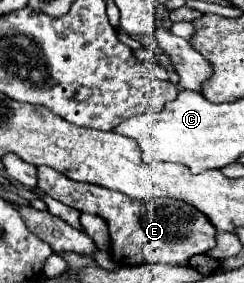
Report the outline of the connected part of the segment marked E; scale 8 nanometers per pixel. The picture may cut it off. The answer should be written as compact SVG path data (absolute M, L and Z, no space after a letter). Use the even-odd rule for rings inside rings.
M38 169L38 189L46 195L78 209L80 213L92 213L106 221L112 237L112 259L118 265L140 265L140 263L170 263L182 265L192 255L204 253L214 245L216 229L212 223L192 205L174 199L132 199L120 191L110 191L106 187L76 183L66 175L50 169Z

